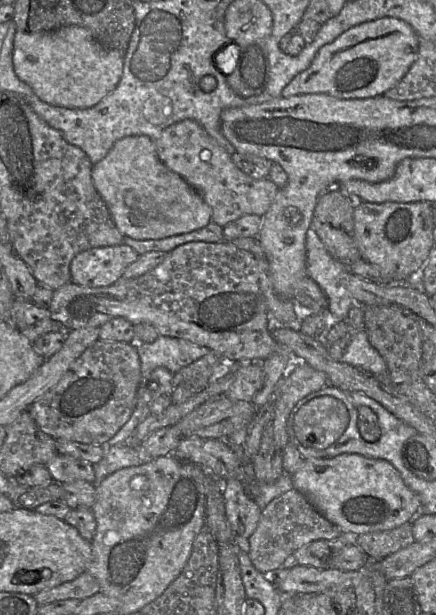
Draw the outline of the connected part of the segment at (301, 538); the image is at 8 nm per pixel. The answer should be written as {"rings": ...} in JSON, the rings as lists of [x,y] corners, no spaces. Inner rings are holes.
{"rings":[[[292,488],[273,499],[263,510],[255,532],[248,538],[250,549],[247,553],[254,567],[266,574],[274,574],[284,567],[286,559],[299,548],[317,540],[334,540],[341,535],[340,529],[327,520],[300,491]]]}

